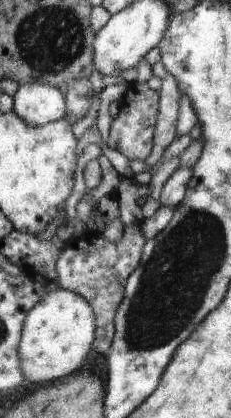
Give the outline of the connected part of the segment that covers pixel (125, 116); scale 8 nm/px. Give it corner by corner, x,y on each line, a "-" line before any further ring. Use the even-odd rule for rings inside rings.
130,82
126,93
114,106
111,146
129,160
144,162
152,151
153,137
159,109
159,91
152,90
147,83

